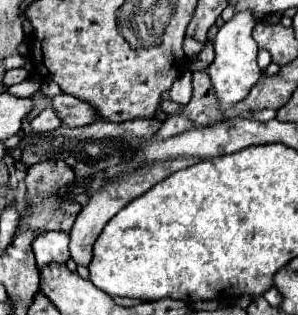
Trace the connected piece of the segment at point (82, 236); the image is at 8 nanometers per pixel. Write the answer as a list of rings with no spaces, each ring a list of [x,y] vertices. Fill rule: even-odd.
[[[165,161],[165,165],[153,165],[153,169],[141,169],[141,173],[133,173],[133,177],[121,177],[121,181],[113,181],[113,185],[105,185],[105,189],[99,189],[91,195],[89,203],[81,209],[81,213],[77,215],[73,227],[71,227],[71,245],[69,245],[69,251],[71,251],[71,257],[77,265],[83,265],[87,267],[91,263],[91,247],[93,247],[93,241],[95,237],[101,233],[101,229],[105,227],[105,223],[115,215],[119,213],[127,203],[131,203],[133,199],[137,199],[139,195],[143,195],[147,189],[151,189],[155,183],[163,181],[165,177],[169,177],[171,173],[179,171],[179,169],[185,169],[189,165],[193,165],[197,161]]]

